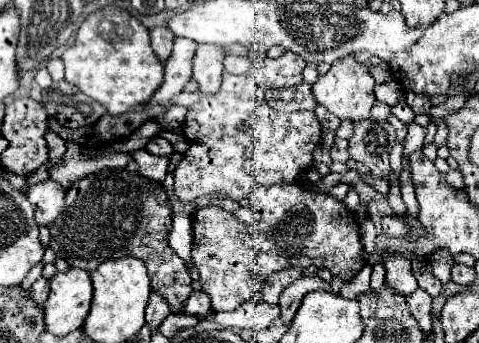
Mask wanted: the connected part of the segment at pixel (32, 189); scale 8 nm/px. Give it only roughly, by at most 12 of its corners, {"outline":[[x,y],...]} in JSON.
{"outline":[[52,179],[30,185],[34,221],[50,225],[64,207],[66,189]]}

